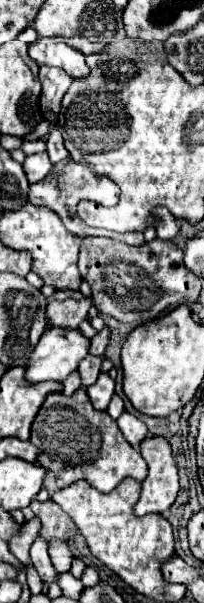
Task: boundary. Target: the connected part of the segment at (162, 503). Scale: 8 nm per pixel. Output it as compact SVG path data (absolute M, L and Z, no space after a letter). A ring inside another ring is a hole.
M148 437L148 441L142 441L140 453L148 463L148 477L142 483L142 495L134 505L134 513L138 517L164 513L178 495L178 469L170 443L162 437Z

